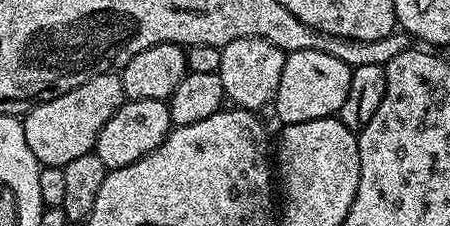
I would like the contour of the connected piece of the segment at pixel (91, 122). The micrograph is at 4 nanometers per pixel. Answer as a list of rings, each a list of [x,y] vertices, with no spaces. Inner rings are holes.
[[[112,71],[93,76],[88,82],[68,90],[68,94],[40,102],[21,117],[28,150],[36,154],[39,165],[48,168],[63,168],[76,158],[91,155],[100,130],[104,130],[104,122],[108,122],[108,118],[112,118],[112,114],[116,114],[116,110],[120,110],[126,101],[121,75]]]

